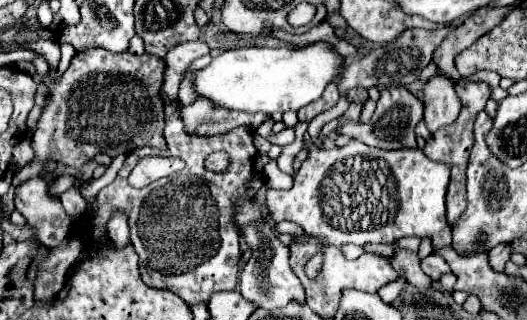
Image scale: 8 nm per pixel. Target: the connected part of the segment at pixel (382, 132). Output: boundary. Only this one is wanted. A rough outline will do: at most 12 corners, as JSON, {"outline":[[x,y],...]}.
{"outline":[[406,87],[380,93],[366,125],[340,133],[380,149],[414,149],[424,107]]}

